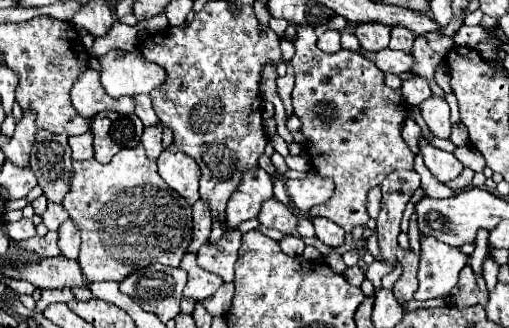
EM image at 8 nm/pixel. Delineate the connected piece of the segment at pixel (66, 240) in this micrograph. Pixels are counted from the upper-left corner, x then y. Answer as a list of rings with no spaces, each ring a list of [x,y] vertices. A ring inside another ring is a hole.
[[[67,219],[61,227],[61,233],[59,233],[59,247],[67,259],[77,259],[79,245],[81,245],[79,227],[71,219]]]

